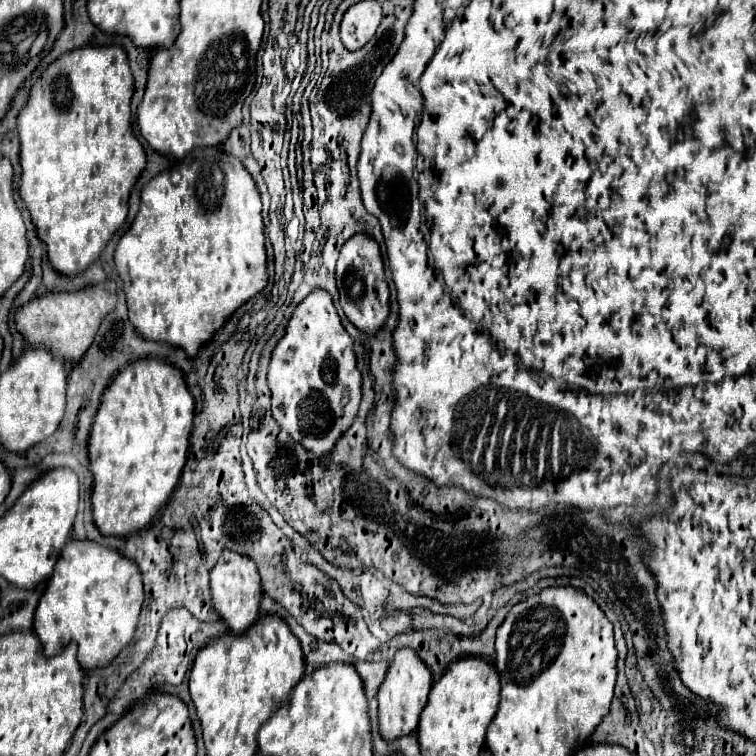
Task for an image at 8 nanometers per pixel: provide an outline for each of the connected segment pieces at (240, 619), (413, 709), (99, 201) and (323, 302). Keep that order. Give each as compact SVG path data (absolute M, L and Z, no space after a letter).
M224 550L216 562L216 566L210 570L210 594L212 594L212 606L216 612L228 622L232 632L244 632L248 626L252 626L260 616L260 574L256 570L256 564L242 554L236 554L232 550Z
M402 648L396 652L386 678L378 690L378 720L380 720L380 734L386 740L394 740L400 736L408 736L418 726L418 716L426 706L428 692L432 688L432 674L420 658L416 658L414 650Z
M84 46L84 48L74 48L66 54L62 54L58 60L54 60L38 78L38 82L30 88L28 100L22 106L22 110L18 112L16 124L18 124L18 136L20 136L20 164L22 164L22 182L20 182L20 196L26 204L26 208L30 210L32 222L36 226L38 238L46 244L48 248L48 260L52 264L52 268L60 274L80 274L88 264L92 264L102 248L106 246L106 242L112 238L112 234L124 224L126 214L128 214L128 198L130 198L130 190L138 180L138 174L144 170L146 166L146 154L142 144L134 138L132 134L132 124L130 124L130 102L134 96L134 76L130 72L130 64L128 64L128 54L124 48L120 46Z
M312 290L312 294L308 294L296 306L292 318L286 324L286 334L272 350L266 380L272 396L272 416L280 424L280 428L288 430L294 440L298 440L298 444L302 444L306 450L320 456L328 454L356 416L360 404L360 372L356 370L352 338L344 330L326 290Z

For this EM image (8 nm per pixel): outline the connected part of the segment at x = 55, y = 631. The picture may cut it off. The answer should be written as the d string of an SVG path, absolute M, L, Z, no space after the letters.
M72 538L60 552L56 570L38 602L34 632L44 646L44 654L52 656L68 642L76 642L80 664L88 670L102 668L130 642L142 602L142 572L134 560L96 542Z

